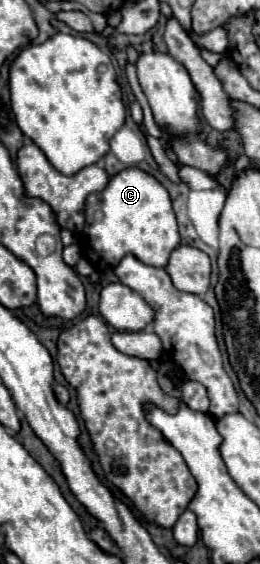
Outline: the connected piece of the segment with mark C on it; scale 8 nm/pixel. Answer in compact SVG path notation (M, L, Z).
M124 168L116 176L110 178L108 186L102 192L90 194L86 198L86 208L84 208L86 224L80 236L80 248L84 258L96 268L96 270L110 270L114 268L122 256L132 254L140 262L164 268L168 262L170 252L180 244L178 236L178 224L174 218L174 210L170 210L170 194L166 194L166 188L148 172L140 168Z

